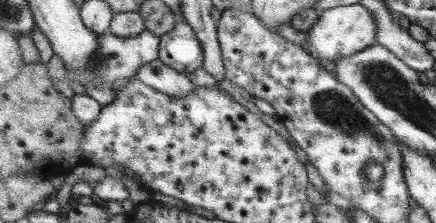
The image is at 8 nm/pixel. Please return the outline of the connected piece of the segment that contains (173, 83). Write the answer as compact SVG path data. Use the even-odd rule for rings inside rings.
M160 61L143 65L135 78L157 88L164 94L177 97L189 96L193 90L197 90L197 85L191 83L191 79L187 75L179 73L179 71Z

